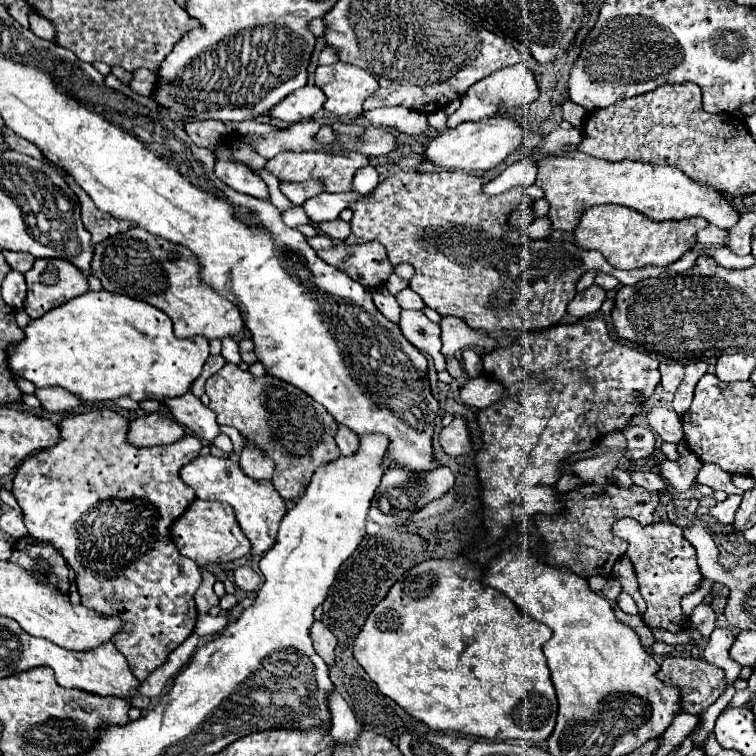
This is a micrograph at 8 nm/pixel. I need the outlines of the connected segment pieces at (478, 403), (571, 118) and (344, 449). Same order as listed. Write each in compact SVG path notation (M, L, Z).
M488 378L468 380L460 388L462 404L472 406L472 408L486 408L488 404L492 404L492 402L496 402L500 398L502 398L502 388L494 380L488 382Z
M566 102L566 104L562 106L562 112L564 112L564 120L568 120L574 128L582 130L584 118L586 118L586 114L588 114L582 106L576 106L576 104L572 104L572 102Z
M338 426L338 432L334 436L338 448L340 448L340 454L342 456L350 456L356 452L356 446L358 446L358 436L352 434L352 430L348 430L346 426Z

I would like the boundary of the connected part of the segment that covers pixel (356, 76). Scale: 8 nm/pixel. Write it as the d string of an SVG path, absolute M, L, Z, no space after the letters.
M338 62L316 68L316 86L326 94L324 108L328 112L336 116L360 116L364 100L374 94L378 82L362 68Z

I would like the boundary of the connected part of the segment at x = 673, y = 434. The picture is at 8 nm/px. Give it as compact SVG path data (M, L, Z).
M652 408L646 414L646 420L650 428L664 440L678 444L684 440L684 430L682 430L682 420L674 410L668 408Z

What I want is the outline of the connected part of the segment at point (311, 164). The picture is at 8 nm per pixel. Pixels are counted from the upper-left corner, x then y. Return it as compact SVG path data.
M282 152L276 158L272 158L266 168L278 176L278 180L286 180L286 182L306 182L310 178L316 178L322 182L324 192L348 192L352 190L352 176L358 168L368 166L368 158L356 152L342 152L342 154L322 154L322 152Z

